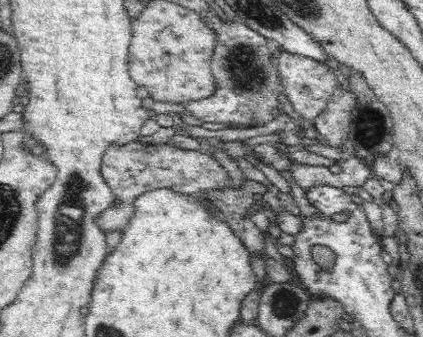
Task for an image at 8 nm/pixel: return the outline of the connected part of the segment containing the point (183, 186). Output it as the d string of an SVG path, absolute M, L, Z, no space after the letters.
M131 140L124 144L109 144L103 150L100 159L99 175L113 193L113 203L97 213L95 217L92 217L99 233L111 233L111 231L121 233L129 225L130 219L133 217L134 210L131 203L135 201L135 197L139 193L145 193L157 188L170 189L186 197L198 197L198 201L202 201L207 213L218 216L220 212L219 206L215 204L215 201L211 200L209 193L221 191L231 185L227 169L224 169L218 160L213 159L210 151L203 153L201 147L199 149L179 149L179 147L171 147L167 143L165 145L144 145L139 143L138 140Z

